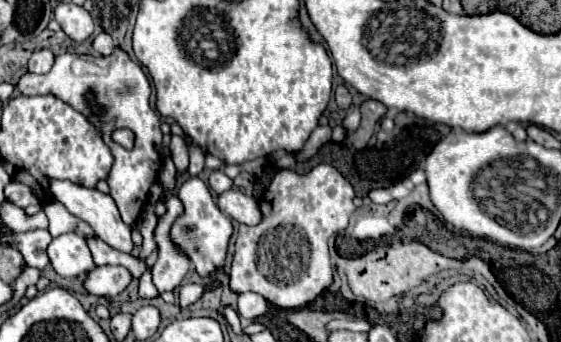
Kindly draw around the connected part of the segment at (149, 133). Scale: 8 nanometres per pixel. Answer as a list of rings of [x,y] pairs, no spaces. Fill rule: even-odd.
[[[116,47],[112,55],[94,59],[92,55],[76,55],[76,53],[62,53],[56,57],[52,69],[44,75],[36,73],[24,73],[18,81],[18,91],[22,95],[54,95],[60,101],[68,103],[76,111],[80,111],[102,135],[104,143],[110,147],[114,155],[112,169],[108,173],[108,187],[110,195],[118,205],[118,211],[122,215],[122,221],[126,225],[134,227],[140,219],[140,213],[144,211],[144,205],[148,203],[148,189],[158,177],[158,169],[162,163],[160,155],[160,143],[162,143],[162,131],[160,131],[160,119],[154,109],[150,109],[150,81],[144,73],[144,69],[134,63],[128,53],[122,47]],[[94,89],[94,105],[102,109],[102,113],[94,113],[90,105],[86,105],[86,93]],[[120,127],[130,129],[136,135],[134,147],[128,151],[116,141],[112,141],[112,133]]]

